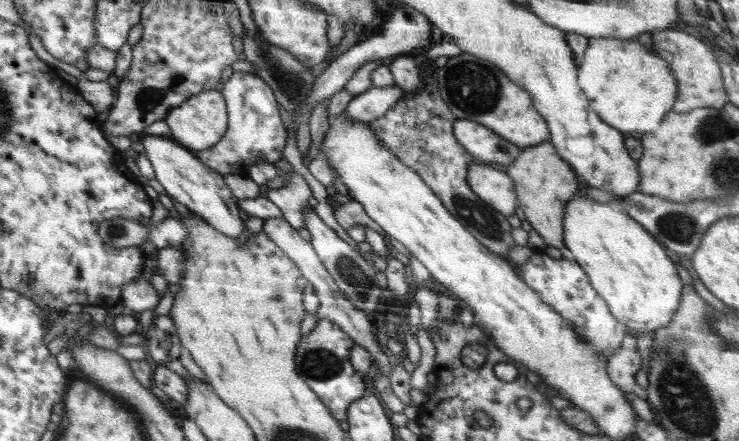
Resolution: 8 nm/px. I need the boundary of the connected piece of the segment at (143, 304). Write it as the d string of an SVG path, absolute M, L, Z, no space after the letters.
M138 277L133 282L125 284L120 302L130 313L139 314L144 312L144 310L155 308L160 299L158 292L154 289L150 280Z

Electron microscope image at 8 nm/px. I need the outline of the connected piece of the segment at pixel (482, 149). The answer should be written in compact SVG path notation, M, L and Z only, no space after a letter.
M457 119L453 124L453 132L470 154L486 164L496 162L510 165L522 151L522 148L507 141L493 129L472 120Z

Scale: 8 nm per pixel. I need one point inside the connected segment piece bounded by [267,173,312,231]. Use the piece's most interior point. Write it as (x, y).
(292, 198)

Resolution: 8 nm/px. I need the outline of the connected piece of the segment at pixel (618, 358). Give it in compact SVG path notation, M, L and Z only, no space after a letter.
M620 348L611 354L607 365L607 372L615 384L625 392L631 392L647 400L646 389L636 383L636 373L640 370L640 354L637 350Z

